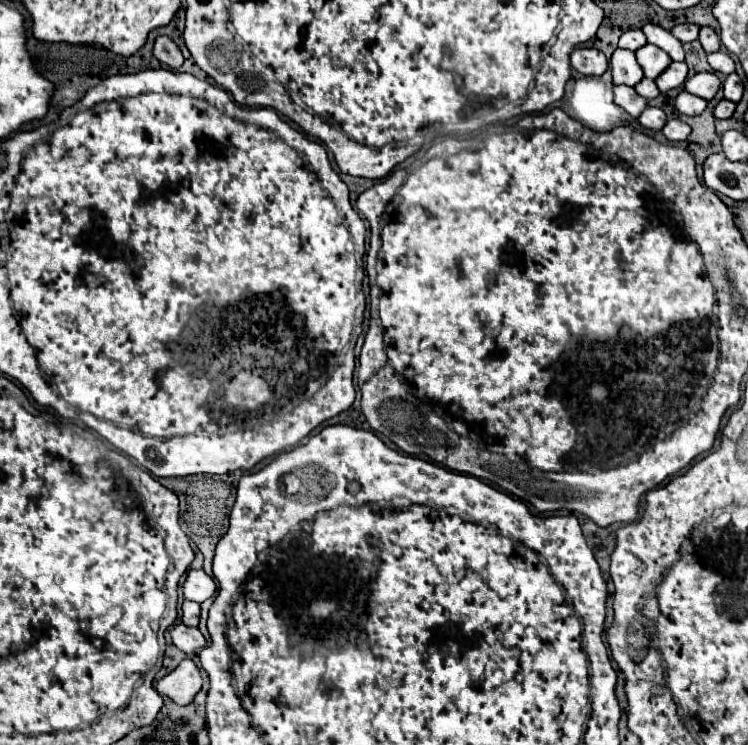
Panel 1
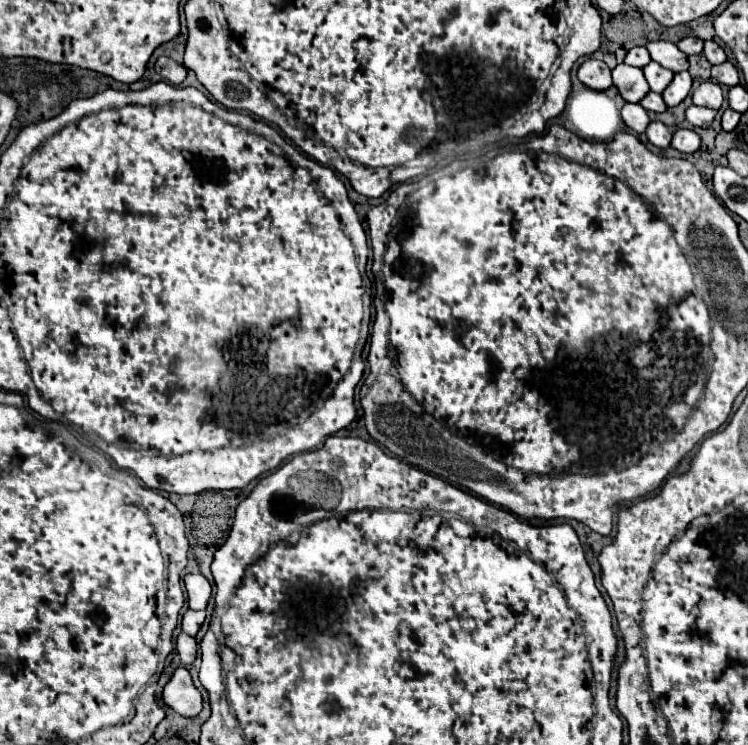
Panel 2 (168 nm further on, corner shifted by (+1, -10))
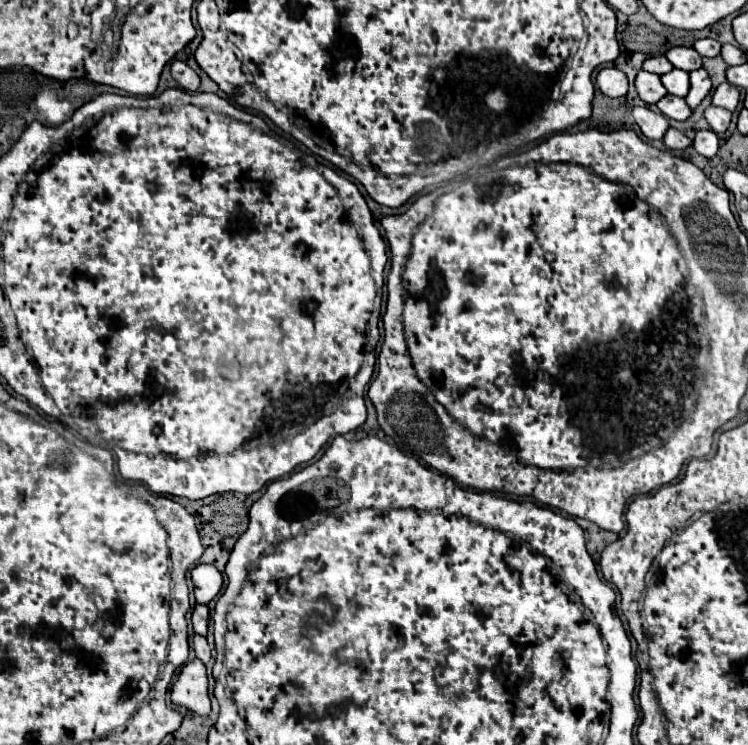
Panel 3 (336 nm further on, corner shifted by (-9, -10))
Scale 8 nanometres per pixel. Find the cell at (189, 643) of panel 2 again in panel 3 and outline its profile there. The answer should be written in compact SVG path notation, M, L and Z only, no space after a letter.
M193 635L193 649L195 649L197 659L201 659L203 663L209 663L211 661L211 649L209 649L209 643L207 643L205 637Z

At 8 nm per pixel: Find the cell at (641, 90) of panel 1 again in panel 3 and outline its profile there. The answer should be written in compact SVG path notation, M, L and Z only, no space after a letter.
M665 95L659 103L657 103L659 111L669 117L669 119L675 119L675 121L687 121L691 117L691 107L687 107L685 99L681 97L675 97L675 95Z

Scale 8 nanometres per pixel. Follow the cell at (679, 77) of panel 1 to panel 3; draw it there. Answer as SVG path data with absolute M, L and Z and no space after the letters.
M705 69L691 71L689 75L691 75L691 91L685 97L685 101L687 101L687 105L691 109L695 109L707 97L707 93L713 89L713 83L711 83L711 79L709 79L709 75L707 75Z

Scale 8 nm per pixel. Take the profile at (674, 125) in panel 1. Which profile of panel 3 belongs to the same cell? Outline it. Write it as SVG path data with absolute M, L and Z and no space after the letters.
M697 131L695 135L695 141L693 141L693 147L699 155L711 159L717 155L717 149L719 149L719 137L717 133L713 131Z

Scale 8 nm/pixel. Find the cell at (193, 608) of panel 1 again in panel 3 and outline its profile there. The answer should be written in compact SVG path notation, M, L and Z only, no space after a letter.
M197 603L195 609L193 609L193 617L191 617L191 623L193 623L195 633L207 635L207 619L209 619L209 607Z

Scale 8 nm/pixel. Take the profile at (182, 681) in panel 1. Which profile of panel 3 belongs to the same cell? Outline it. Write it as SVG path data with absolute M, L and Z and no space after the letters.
M199 659L187 661L183 665L179 679L173 685L171 701L197 715L209 715L211 701L207 691L207 675L205 675L205 665Z

